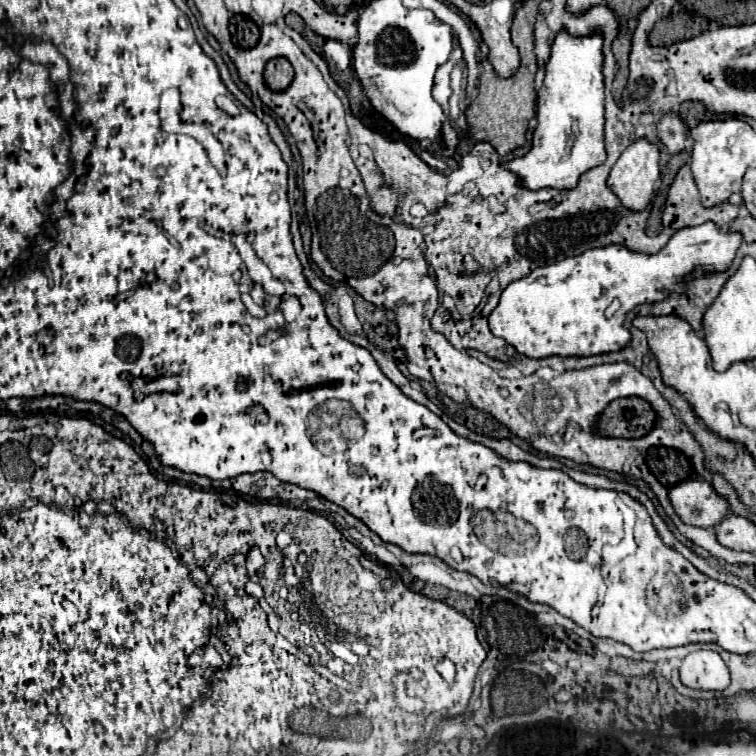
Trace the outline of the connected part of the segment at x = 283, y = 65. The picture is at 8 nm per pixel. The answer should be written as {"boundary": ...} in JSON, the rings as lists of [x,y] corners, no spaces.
{"boundary":[[[277,56],[265,66],[265,84],[271,90],[285,90],[293,80],[293,68],[287,58]]]}

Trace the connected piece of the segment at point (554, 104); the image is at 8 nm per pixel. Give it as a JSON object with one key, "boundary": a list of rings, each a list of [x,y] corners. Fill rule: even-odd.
{"boundary":[[[561,28],[545,64],[545,80],[537,100],[533,148],[523,158],[515,158],[503,166],[519,174],[521,184],[529,190],[541,190],[545,186],[559,190],[575,188],[579,176],[603,164],[607,156],[603,144],[603,92],[603,36],[599,32],[571,36]]]}

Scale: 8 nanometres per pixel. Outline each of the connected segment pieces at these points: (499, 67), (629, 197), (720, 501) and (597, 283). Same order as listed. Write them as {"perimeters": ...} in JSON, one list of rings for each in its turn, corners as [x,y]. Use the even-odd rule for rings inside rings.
{"perimeters":[[[[457,6],[465,12],[481,30],[485,44],[489,46],[489,62],[495,66],[497,74],[503,78],[513,76],[519,70],[519,50],[513,46],[509,28],[511,24],[499,24],[489,20],[489,8],[483,6]]],[[[639,138],[631,146],[627,146],[625,152],[619,156],[619,160],[615,162],[609,174],[607,184],[619,196],[623,206],[637,212],[637,210],[645,210],[645,206],[651,202],[657,178],[659,178],[659,146],[651,144],[647,138]]],[[[703,480],[681,482],[671,488],[669,496],[679,518],[691,526],[715,528],[731,512],[727,498],[719,496],[715,488]]],[[[707,222],[681,228],[655,254],[635,252],[627,246],[591,248],[579,256],[535,268],[511,282],[501,292],[497,308],[489,314],[489,328],[529,358],[615,352],[631,342],[631,334],[625,328],[625,314],[629,310],[645,302],[663,300],[671,292],[683,292],[683,284],[687,284],[695,268],[701,268],[705,274],[725,272],[741,242],[743,236],[739,232],[721,230],[717,224]],[[613,298],[621,300],[621,308],[611,318],[605,318],[603,310]]]]}

